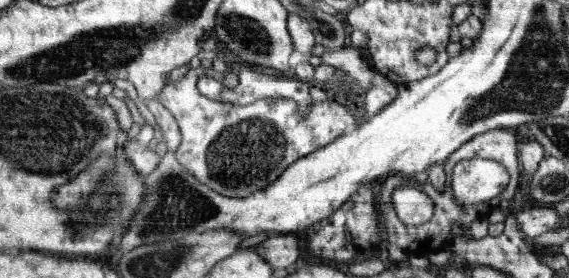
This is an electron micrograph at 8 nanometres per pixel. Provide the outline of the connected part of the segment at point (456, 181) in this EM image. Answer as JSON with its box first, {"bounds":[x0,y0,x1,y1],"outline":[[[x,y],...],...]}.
{"bounds":[453,159,510,208],"outline":[[[490,159],[462,160],[453,169],[454,201],[462,208],[501,195],[509,184],[510,173],[501,163]]]}

